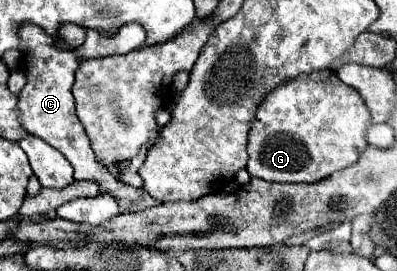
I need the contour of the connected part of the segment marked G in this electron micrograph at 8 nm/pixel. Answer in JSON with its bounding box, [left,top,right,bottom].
[249,71,373,183]

